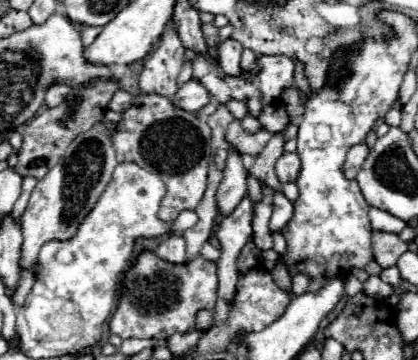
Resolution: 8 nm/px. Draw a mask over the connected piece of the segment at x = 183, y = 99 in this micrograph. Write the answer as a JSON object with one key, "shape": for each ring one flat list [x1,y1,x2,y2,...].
{"shape":[[190,79,188,83,184,83,178,91,176,91,176,97,174,97,174,107,180,107,184,111,190,111,190,113,196,113,200,111,206,103,210,101,210,93,196,81,196,79]]}

